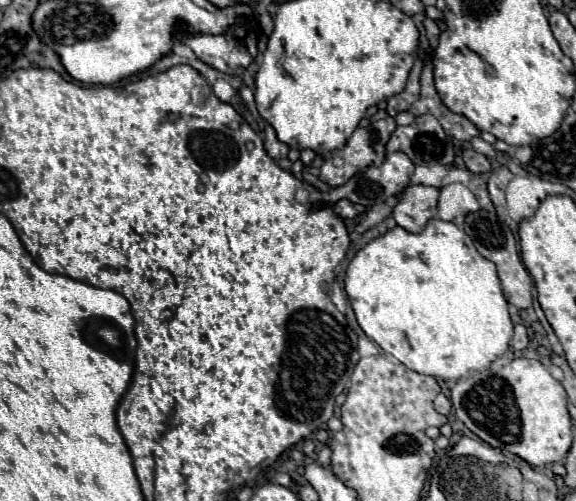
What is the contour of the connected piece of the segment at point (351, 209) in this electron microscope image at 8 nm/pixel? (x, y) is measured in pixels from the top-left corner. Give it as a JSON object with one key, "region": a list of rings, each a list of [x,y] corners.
{"region":[[[339,199],[339,201],[333,205],[333,213],[339,215],[339,217],[343,217],[343,219],[345,219],[345,217],[355,219],[355,217],[359,217],[363,211],[365,211],[365,207],[355,205],[355,203],[351,203],[349,199]]]}

